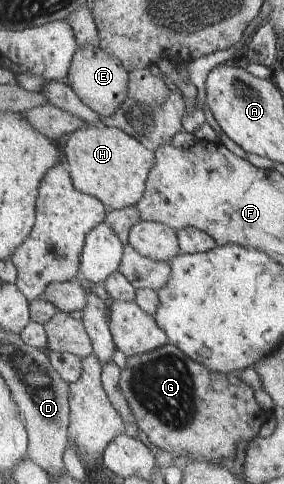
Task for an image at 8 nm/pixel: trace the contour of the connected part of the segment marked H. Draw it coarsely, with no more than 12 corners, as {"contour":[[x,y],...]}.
{"contour":[[91,124],[64,148],[75,188],[109,210],[143,198],[156,153]]}

